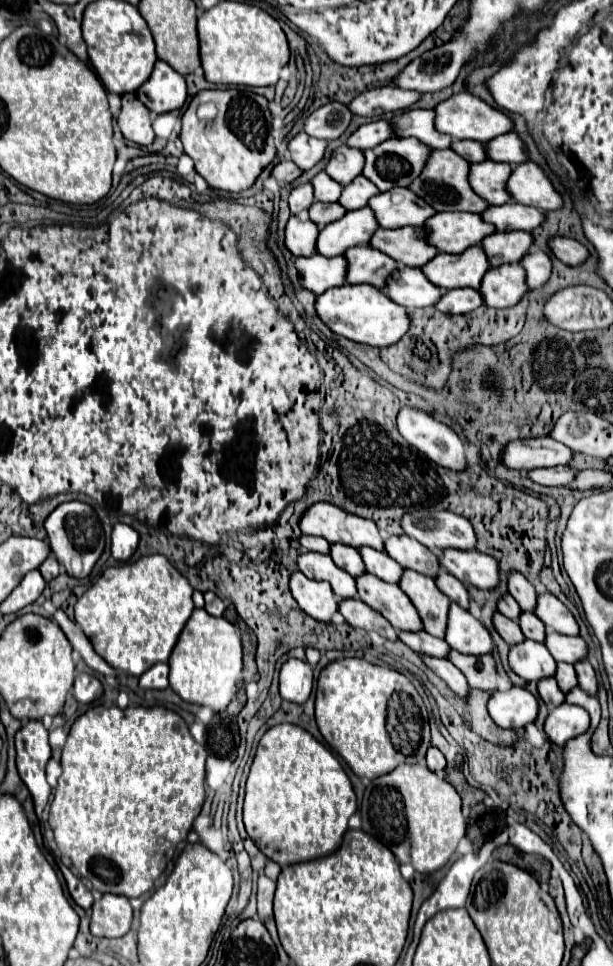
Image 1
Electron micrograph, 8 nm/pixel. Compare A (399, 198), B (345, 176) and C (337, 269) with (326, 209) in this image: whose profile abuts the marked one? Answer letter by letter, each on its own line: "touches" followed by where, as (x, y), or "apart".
A: apart
B: apart
C: apart

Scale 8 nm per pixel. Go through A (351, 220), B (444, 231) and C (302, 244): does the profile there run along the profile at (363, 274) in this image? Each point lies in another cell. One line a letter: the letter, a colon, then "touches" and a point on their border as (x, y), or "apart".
A: touches (354, 246)
B: apart
C: apart

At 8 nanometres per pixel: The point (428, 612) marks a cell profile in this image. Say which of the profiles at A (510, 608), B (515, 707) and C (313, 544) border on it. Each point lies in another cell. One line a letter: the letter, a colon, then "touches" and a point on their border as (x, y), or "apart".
A: apart
B: apart
C: apart

